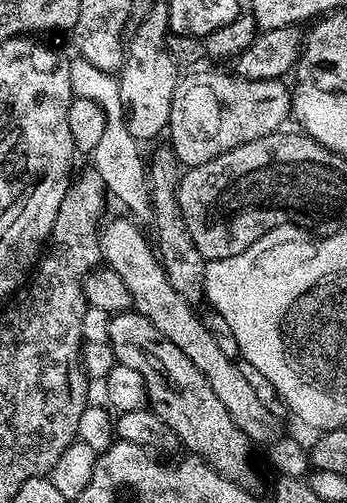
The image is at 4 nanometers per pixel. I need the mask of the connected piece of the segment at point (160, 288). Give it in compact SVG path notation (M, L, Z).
M107 218L100 227L100 238L102 241L102 258L105 266L114 270L120 275L122 281L128 287L133 303L133 310L138 314L148 317L200 373L212 385L216 397L224 404L224 409L232 416L232 421L250 438L251 444L269 445L279 438L278 423L279 416L274 415L265 408L264 404L256 398L256 392L252 385L248 385L244 373L240 373L238 363L230 359L217 347L216 340L210 336L208 329L204 329L202 324L202 315L194 313L195 308L181 295L172 289L172 281L168 281L168 273L162 267L162 261L159 258L155 248L142 236L142 231L133 218L110 219Z

